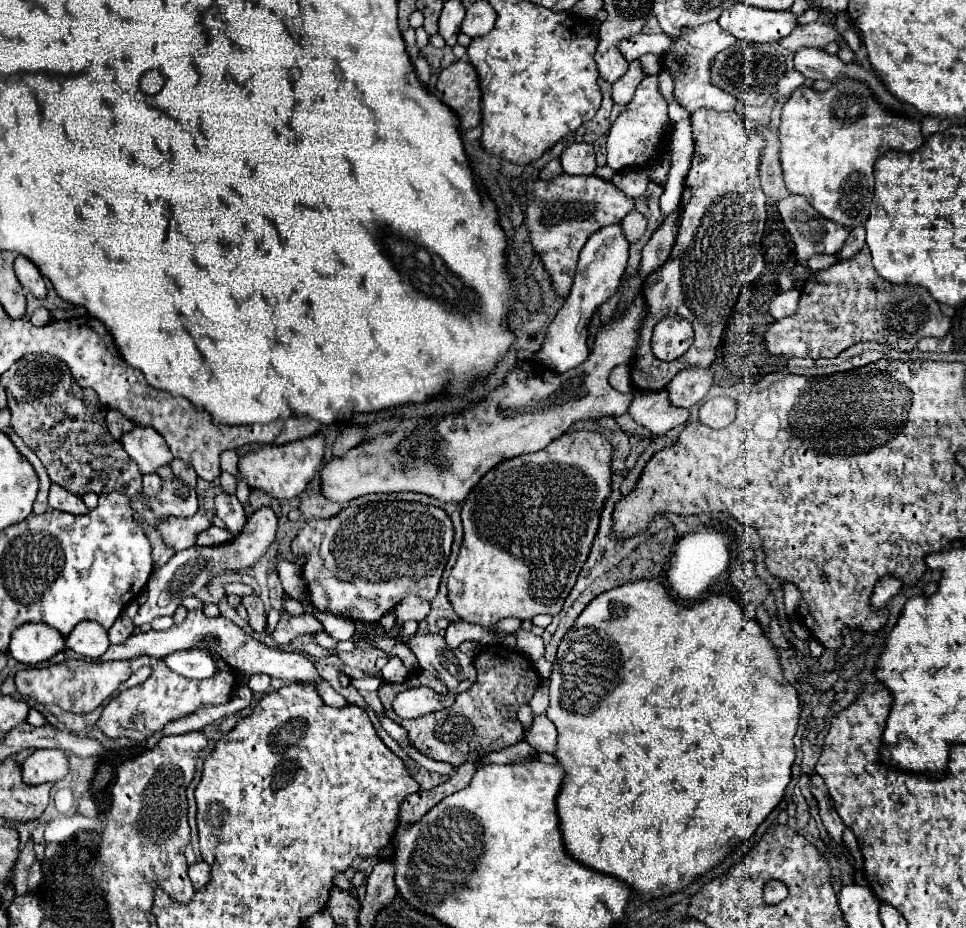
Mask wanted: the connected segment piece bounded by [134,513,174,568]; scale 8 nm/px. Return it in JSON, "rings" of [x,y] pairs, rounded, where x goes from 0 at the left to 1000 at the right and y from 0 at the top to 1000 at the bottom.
{"rings":[[[143,553],[139,554],[141,560],[148,567],[152,580],[157,588],[157,601],[159,601],[159,612],[164,612],[164,610],[168,610],[168,608],[172,608],[172,603],[180,597],[180,593],[178,591],[174,591],[170,584],[168,584],[168,580],[166,580],[166,575],[164,575],[164,571],[154,566],[146,555]]]}

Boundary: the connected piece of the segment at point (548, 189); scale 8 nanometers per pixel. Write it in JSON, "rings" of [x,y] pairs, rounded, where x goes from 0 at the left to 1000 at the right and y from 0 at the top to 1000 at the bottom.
{"rings":[[[582,188],[573,194],[542,194],[532,196],[532,203],[542,211],[542,231],[547,235],[547,248],[555,274],[561,278],[567,295],[571,297],[573,310],[580,319],[588,319],[596,282],[607,259],[623,244],[644,237],[654,224],[656,216],[640,205],[634,196],[619,190],[588,190]]]}

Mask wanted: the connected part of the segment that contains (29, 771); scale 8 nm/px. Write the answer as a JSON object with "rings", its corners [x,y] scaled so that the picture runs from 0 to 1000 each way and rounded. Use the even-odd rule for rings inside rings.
{"rings":[[[35,808],[23,823],[25,845],[60,843],[70,834],[70,815],[64,808]]]}

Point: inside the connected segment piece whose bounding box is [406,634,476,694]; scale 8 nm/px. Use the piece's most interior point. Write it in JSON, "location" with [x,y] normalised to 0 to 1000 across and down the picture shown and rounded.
{"location":[468,719]}

